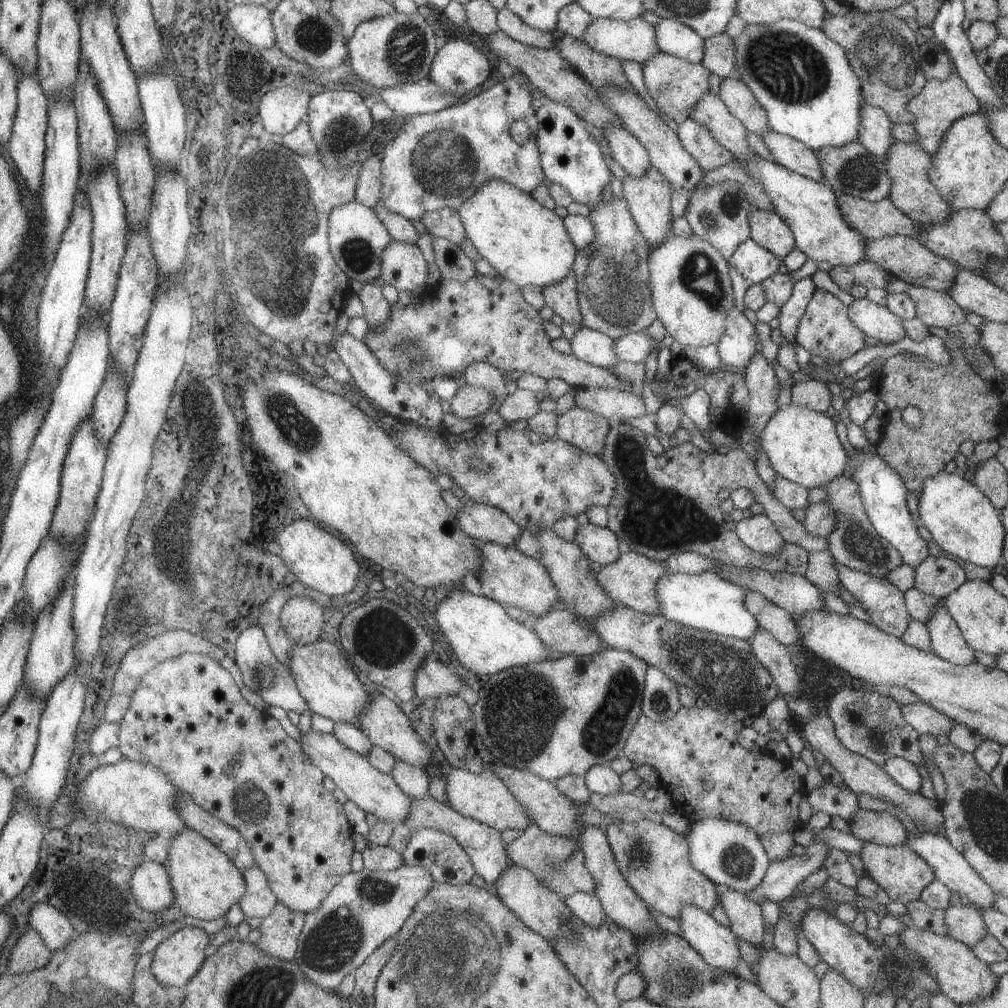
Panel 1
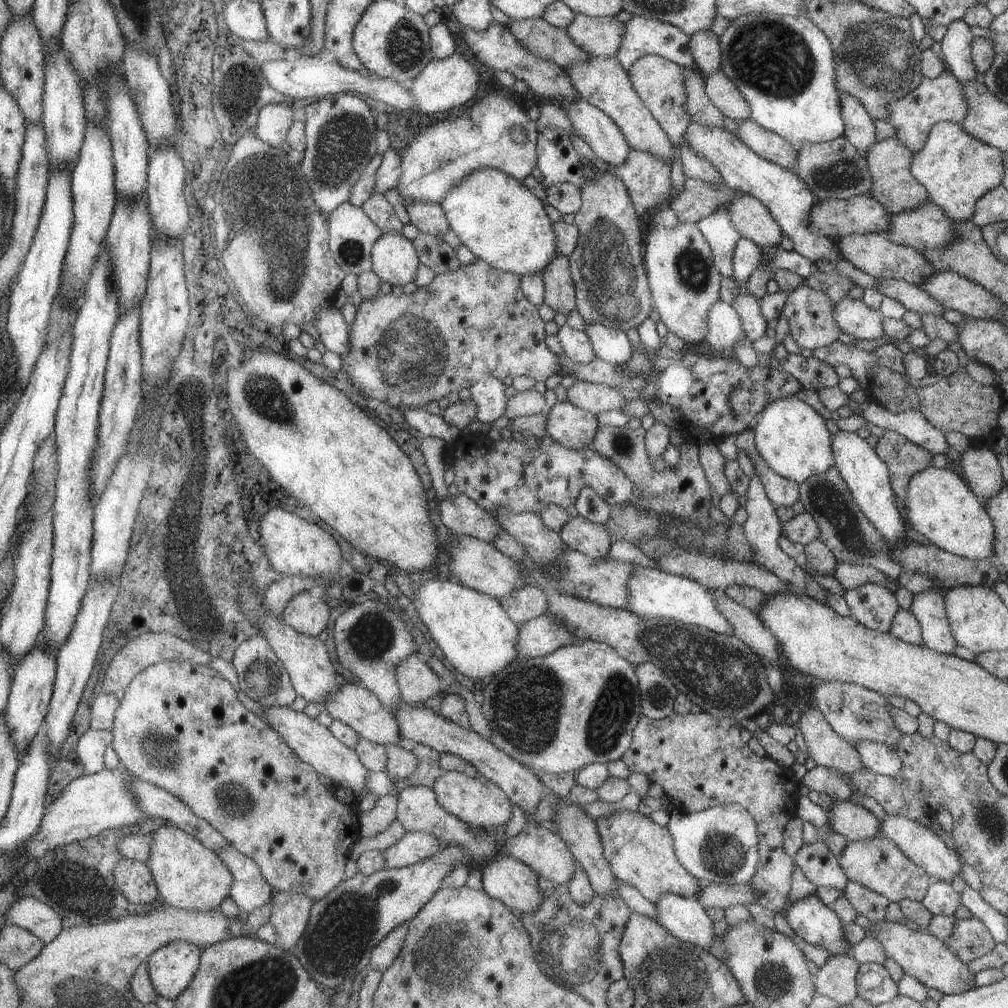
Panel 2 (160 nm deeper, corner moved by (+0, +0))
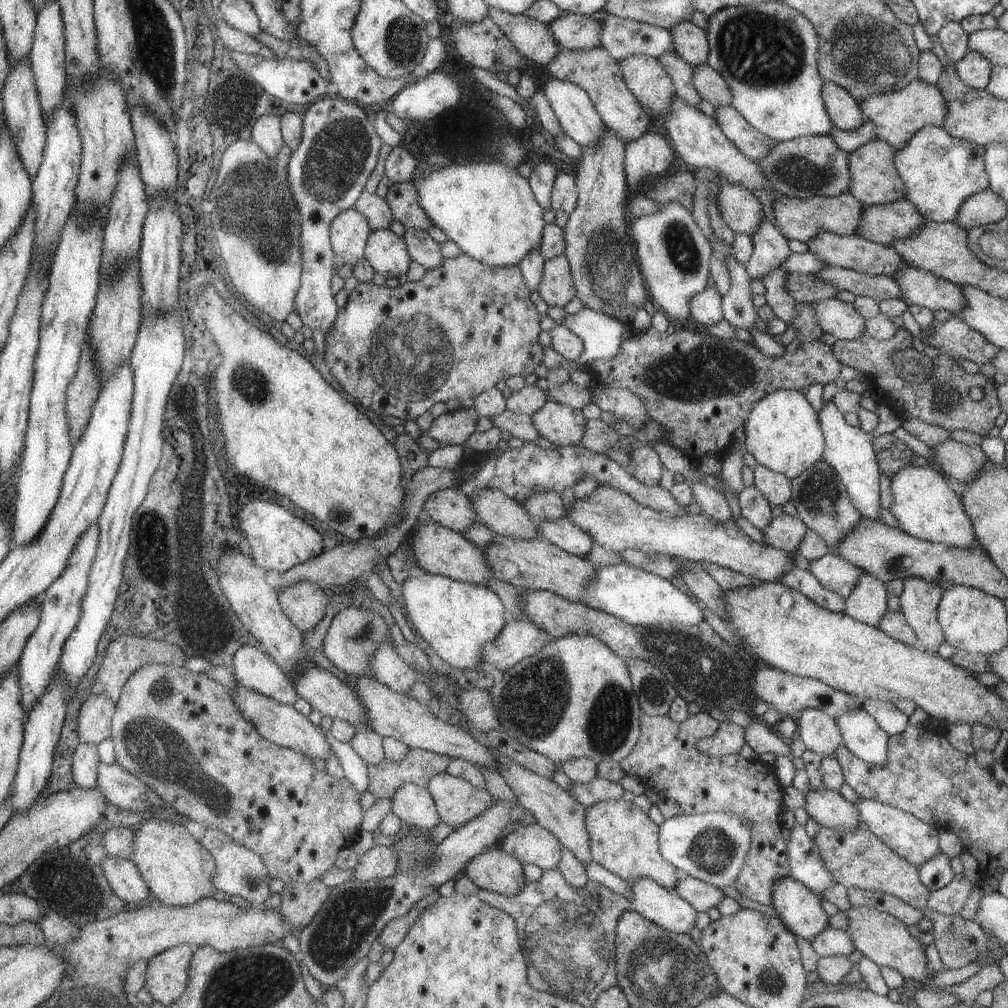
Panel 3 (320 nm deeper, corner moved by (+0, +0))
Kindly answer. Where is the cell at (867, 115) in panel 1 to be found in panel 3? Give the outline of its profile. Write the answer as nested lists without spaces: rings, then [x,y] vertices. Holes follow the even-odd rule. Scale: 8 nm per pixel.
[[[822,80],[820,88],[824,112],[834,127],[853,130],[865,119],[861,116],[858,102],[844,89],[828,80]]]

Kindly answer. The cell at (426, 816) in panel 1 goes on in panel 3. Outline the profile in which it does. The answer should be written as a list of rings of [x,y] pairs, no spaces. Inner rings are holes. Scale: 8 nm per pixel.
[[[405,783],[390,798],[390,811],[401,820],[403,825],[415,825],[428,832],[440,822],[436,806],[426,787],[415,783]]]

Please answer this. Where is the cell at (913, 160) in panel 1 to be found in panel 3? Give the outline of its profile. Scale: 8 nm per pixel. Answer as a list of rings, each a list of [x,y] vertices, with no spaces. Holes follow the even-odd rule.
[[[869,139],[865,144],[855,147],[847,153],[847,166],[850,174],[846,192],[863,207],[885,204],[901,197],[904,198],[904,186],[895,172],[892,156],[895,150],[881,139]]]

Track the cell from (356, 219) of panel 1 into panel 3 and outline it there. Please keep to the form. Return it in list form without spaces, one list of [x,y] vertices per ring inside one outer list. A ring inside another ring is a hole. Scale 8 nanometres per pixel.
[[[353,207],[341,211],[329,225],[329,240],[335,261],[352,267],[359,259],[363,259],[365,243],[371,231],[367,219]]]

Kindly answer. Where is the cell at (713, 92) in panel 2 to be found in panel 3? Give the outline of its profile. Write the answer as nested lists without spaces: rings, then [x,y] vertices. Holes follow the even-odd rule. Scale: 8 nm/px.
[[[706,62],[692,67],[692,85],[697,94],[714,108],[730,104],[730,92],[723,78]]]

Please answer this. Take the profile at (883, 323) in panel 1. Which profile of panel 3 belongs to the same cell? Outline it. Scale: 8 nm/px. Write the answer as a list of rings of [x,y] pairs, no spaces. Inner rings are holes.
[[[831,297],[813,301],[810,307],[819,328],[833,338],[853,340],[863,333],[864,318],[849,303]]]

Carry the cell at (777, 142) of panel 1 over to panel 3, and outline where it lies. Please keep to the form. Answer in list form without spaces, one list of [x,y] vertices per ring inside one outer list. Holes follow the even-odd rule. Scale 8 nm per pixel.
[[[730,104],[714,108],[712,117],[725,138],[749,160],[762,159],[776,143],[757,132]]]

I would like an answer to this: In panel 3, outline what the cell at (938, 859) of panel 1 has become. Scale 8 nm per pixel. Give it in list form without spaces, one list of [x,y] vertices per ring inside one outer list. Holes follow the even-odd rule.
[[[857,799],[853,806],[858,814],[858,818],[869,832],[872,832],[883,844],[887,845],[899,858],[907,860],[909,864],[918,867],[928,858],[934,857],[939,851],[938,830],[935,826],[923,820],[919,820],[911,813],[903,812],[895,807],[883,804],[871,799]]]

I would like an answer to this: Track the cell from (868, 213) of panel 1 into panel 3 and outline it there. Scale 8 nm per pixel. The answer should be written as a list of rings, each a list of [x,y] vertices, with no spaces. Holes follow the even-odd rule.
[[[840,192],[837,196],[832,197],[813,195],[806,199],[780,195],[772,202],[773,222],[780,235],[784,239],[795,239],[804,243],[807,239],[814,237],[819,231],[836,235],[854,233],[862,208],[863,206],[847,192]]]

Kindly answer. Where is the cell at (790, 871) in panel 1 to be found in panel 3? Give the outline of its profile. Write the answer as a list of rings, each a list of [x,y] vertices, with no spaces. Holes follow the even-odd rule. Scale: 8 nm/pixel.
[[[676,869],[677,882],[672,886],[679,898],[682,898],[696,912],[707,912],[724,897],[722,891],[713,885],[705,884],[685,872]]]

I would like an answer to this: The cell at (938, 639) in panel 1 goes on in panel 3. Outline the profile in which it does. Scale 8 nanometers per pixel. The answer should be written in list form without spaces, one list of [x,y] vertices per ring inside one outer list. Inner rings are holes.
[[[912,576],[902,579],[902,591],[898,596],[900,613],[923,647],[933,653],[944,640],[936,617],[937,603],[943,591],[934,582]]]

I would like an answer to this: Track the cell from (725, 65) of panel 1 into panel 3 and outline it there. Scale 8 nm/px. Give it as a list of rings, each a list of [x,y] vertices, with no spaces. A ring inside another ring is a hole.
[[[687,20],[674,24],[669,32],[672,48],[688,65],[694,67],[706,62],[708,42],[705,30]]]

